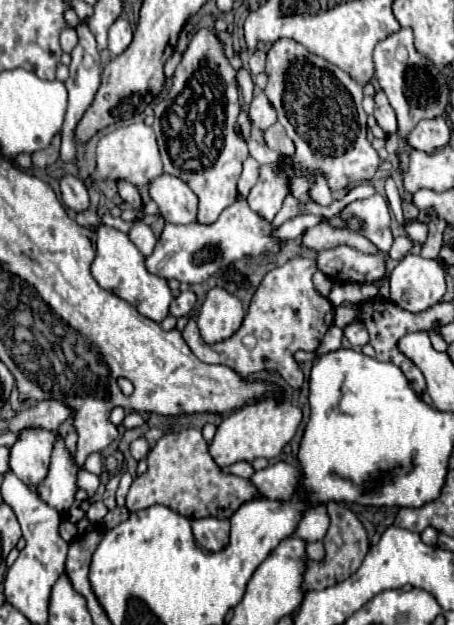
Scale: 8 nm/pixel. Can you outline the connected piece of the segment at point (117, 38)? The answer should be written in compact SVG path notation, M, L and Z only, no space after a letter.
M118 18L110 30L108 30L108 48L110 48L110 54L112 56L118 56L122 54L132 42L132 28L126 20Z

